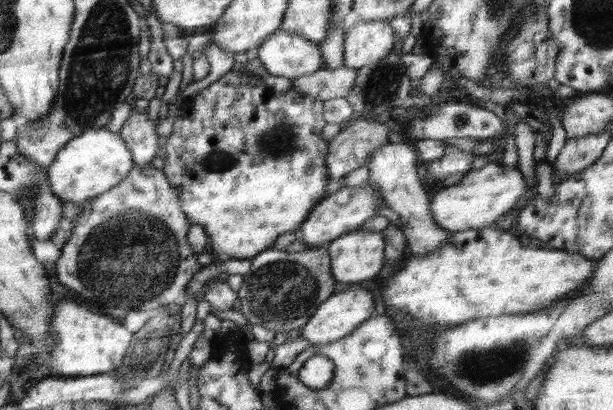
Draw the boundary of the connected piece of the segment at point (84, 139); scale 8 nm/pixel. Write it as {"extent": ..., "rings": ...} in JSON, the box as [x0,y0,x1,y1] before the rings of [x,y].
{"extent":[47,126,133,207],"rings":[[[105,126],[86,130],[73,140],[69,140],[48,167],[47,176],[51,191],[61,201],[65,199],[77,207],[83,207],[83,202],[89,198],[104,194],[122,182],[133,165],[133,157],[125,145],[125,139]]]}

